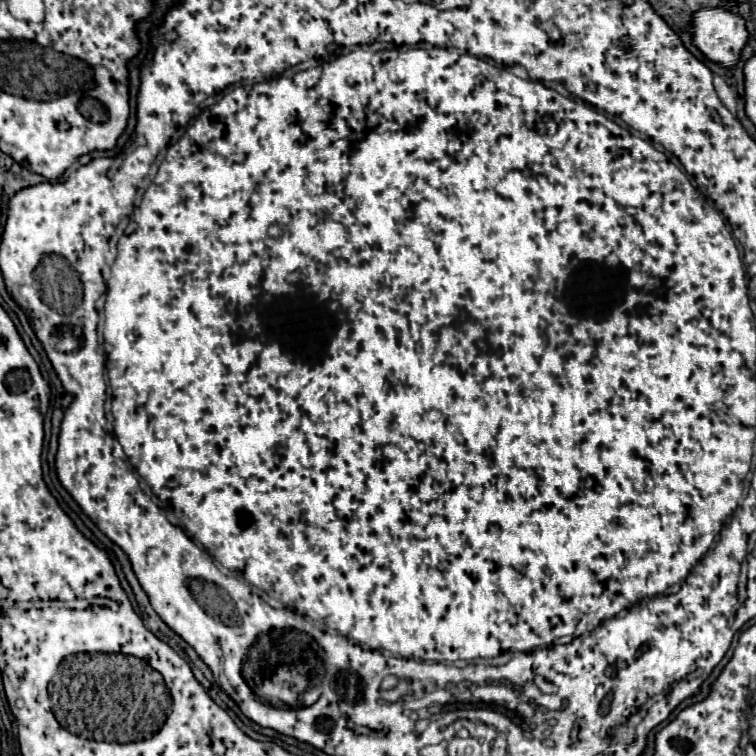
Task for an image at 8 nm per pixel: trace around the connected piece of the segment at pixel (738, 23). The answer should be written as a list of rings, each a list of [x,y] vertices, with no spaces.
[[[700,10],[692,22],[694,44],[708,60],[732,68],[748,40],[744,20],[726,10]]]

